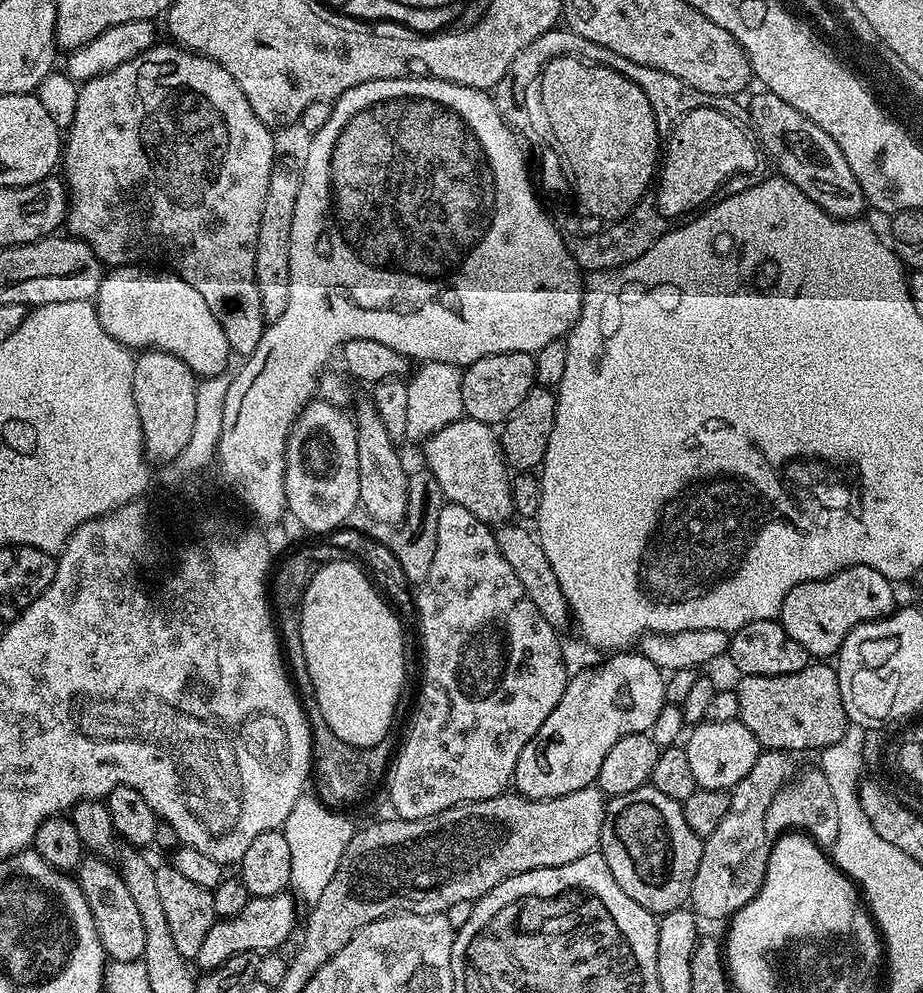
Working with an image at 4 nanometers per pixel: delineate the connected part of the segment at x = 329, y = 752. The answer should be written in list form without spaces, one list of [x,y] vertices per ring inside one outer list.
[[[304,712],[304,716],[307,718],[309,732],[312,735],[312,770],[317,788],[315,791],[323,803],[332,808],[354,804],[372,791],[379,781],[380,783],[383,781],[396,746],[393,737],[387,736],[372,747],[350,746],[330,730],[323,715],[320,716],[320,720],[316,720],[312,712]]]

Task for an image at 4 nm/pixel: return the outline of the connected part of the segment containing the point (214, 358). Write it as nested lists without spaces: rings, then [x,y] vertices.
[[[120,266],[109,271],[100,283],[100,289],[94,297],[98,322],[102,322],[102,330],[110,334],[119,344],[129,350],[151,350],[165,352],[178,358],[197,378],[221,375],[228,364],[230,349],[226,342],[226,334],[222,334],[222,326],[218,318],[214,318],[214,310],[206,306],[206,298],[186,282],[168,270],[149,270],[144,266]]]

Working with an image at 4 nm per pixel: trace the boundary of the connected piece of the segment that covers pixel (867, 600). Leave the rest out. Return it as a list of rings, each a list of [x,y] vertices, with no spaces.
[[[866,566],[847,568],[824,580],[795,584],[784,596],[778,619],[790,639],[798,642],[807,655],[809,652],[812,658],[832,658],[858,625],[882,620],[897,607],[892,588],[893,581],[878,574],[878,570]]]

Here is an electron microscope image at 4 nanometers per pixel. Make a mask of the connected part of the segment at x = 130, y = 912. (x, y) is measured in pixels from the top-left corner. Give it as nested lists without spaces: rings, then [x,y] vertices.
[[[85,855],[75,870],[74,879],[80,885],[82,894],[90,906],[90,914],[94,918],[94,926],[98,930],[100,947],[109,961],[139,961],[146,946],[146,932],[142,930],[142,916],[138,914],[138,906],[134,898],[126,890],[126,882],[122,882],[119,871],[108,865],[107,859]]]

